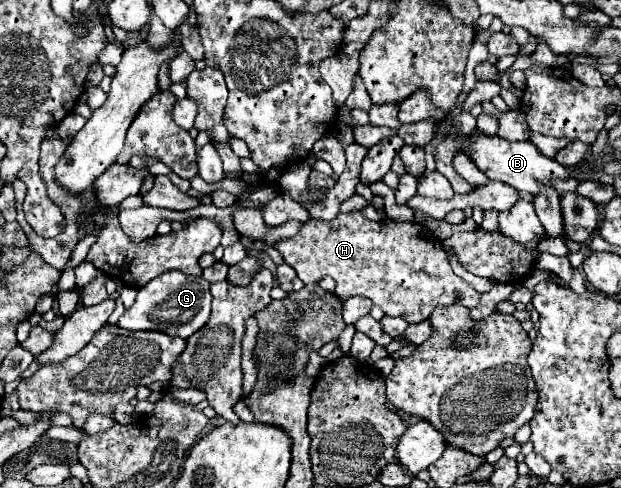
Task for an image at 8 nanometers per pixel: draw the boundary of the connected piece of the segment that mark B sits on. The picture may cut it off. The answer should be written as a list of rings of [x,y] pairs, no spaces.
[[[477,136],[477,140],[471,140],[471,138],[467,140],[465,152],[469,152],[469,156],[473,156],[473,162],[477,164],[477,168],[483,174],[487,174],[489,180],[505,182],[505,184],[509,184],[521,192],[529,192],[533,196],[539,192],[541,186],[553,188],[553,182],[569,180],[569,170],[563,164],[559,164],[557,160],[541,156],[531,142],[509,142],[499,136]]]

